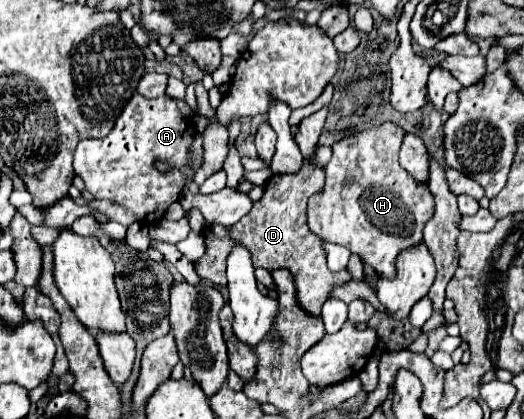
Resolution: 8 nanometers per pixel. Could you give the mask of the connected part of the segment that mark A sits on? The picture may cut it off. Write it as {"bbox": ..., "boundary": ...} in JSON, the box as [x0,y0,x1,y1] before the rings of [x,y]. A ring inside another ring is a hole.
{"bbox":[73,94,195,224],"boundary":[[[133,94],[133,98],[127,102],[123,114],[117,118],[113,130],[105,138],[81,140],[77,144],[73,166],[75,166],[77,176],[83,178],[85,188],[91,192],[93,198],[111,200],[111,202],[131,210],[139,222],[155,224],[163,218],[165,210],[179,198],[179,194],[183,190],[181,166],[187,162],[187,150],[193,140],[193,134],[195,134],[195,128],[193,128],[191,120],[185,120],[179,114],[175,102],[169,96],[159,96],[159,98],[149,100],[139,94]],[[157,160],[165,162],[169,166],[169,170],[167,172],[157,170],[157,166],[155,166]]]}

